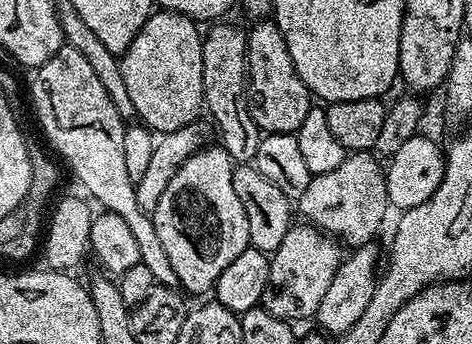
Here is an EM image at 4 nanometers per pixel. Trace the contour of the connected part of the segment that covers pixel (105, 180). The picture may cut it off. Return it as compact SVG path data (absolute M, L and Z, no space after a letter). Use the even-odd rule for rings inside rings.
M63 44L33 74L34 83L30 90L28 86L28 94L34 97L38 122L46 133L45 141L54 145L53 153L66 161L67 168L87 190L85 193L95 203L98 201L103 211L120 216L128 224L140 247L140 262L152 272L155 283L177 287L178 277L172 269L172 263L168 261L164 244L160 244L154 219L140 208L134 191L136 184L128 176L128 167L124 164L124 132L127 123L116 112L112 100L108 100L108 92L104 92L104 84L100 84L88 60L84 60L76 48Z

